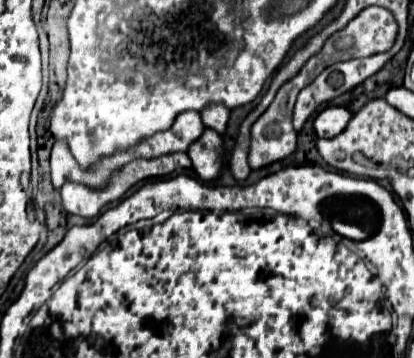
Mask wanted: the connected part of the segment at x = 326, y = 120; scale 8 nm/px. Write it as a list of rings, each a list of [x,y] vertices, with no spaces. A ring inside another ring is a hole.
[[[330,105],[314,117],[312,125],[314,125],[314,131],[318,137],[334,137],[336,133],[340,133],[344,129],[348,117],[352,117],[352,113],[346,107]]]

